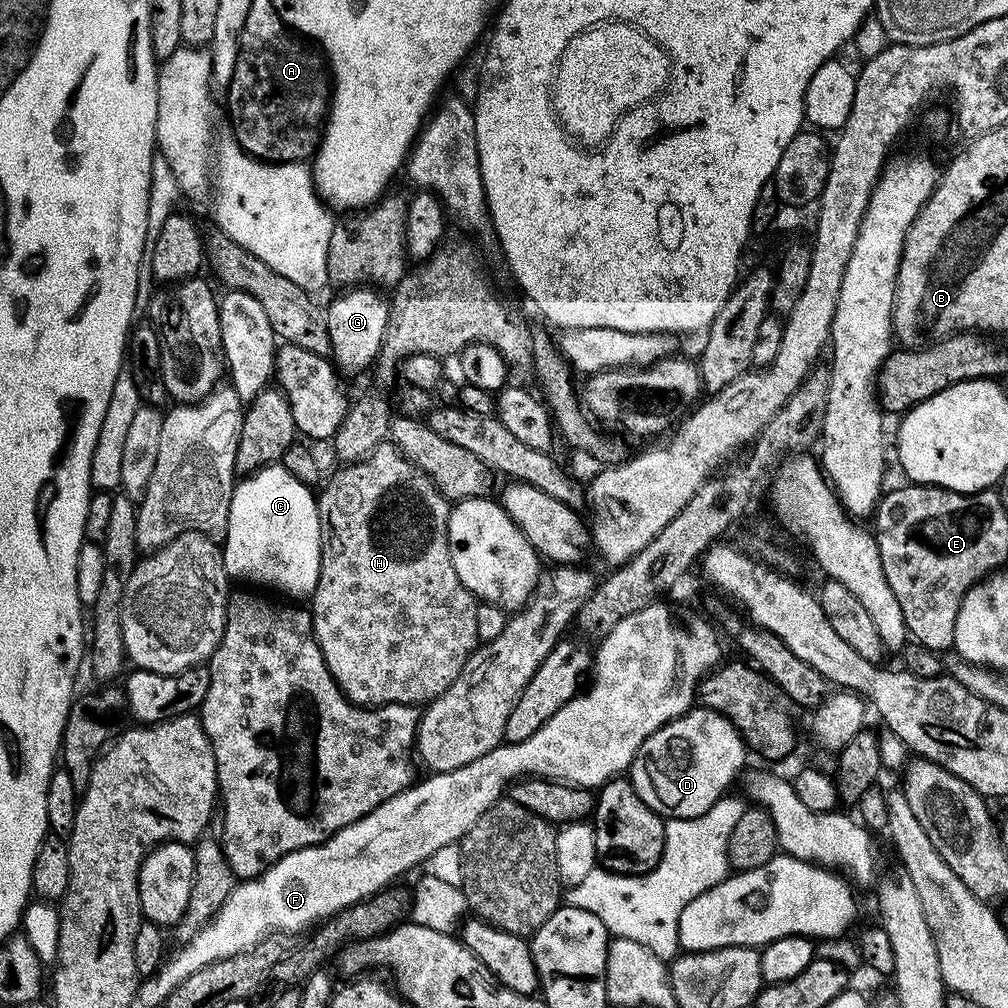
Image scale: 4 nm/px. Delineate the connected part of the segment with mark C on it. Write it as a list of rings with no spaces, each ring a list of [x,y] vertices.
[[[271,464],[270,467],[260,468],[258,471],[253,472],[251,476],[243,477],[235,483],[233,496],[228,514],[227,530],[222,540],[223,562],[224,569],[231,579],[246,580],[264,586],[276,588],[290,596],[291,599],[298,599],[298,596],[304,598],[311,597],[318,586],[318,578],[320,577],[320,509],[318,507],[317,497],[312,496],[313,489],[309,485],[298,482],[296,478],[284,466],[279,464]]]

